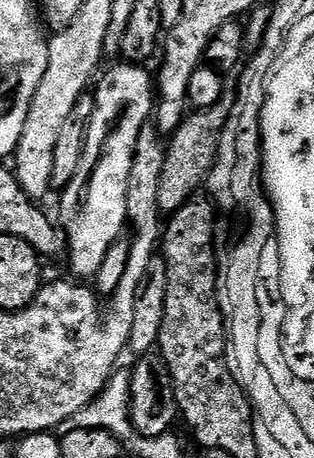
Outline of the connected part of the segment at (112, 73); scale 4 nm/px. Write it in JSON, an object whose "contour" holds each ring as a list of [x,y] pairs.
{"contour":[[[121,62],[121,67],[112,67],[103,72],[104,80],[94,87],[94,106],[92,122],[88,125],[88,140],[84,146],[82,165],[78,173],[63,188],[60,199],[60,215],[64,218],[62,230],[66,236],[66,260],[76,275],[95,277],[106,261],[106,253],[115,245],[116,240],[125,234],[128,223],[126,193],[130,185],[130,169],[142,129],[149,126],[154,115],[154,79],[144,72],[145,68],[129,62]]]}

